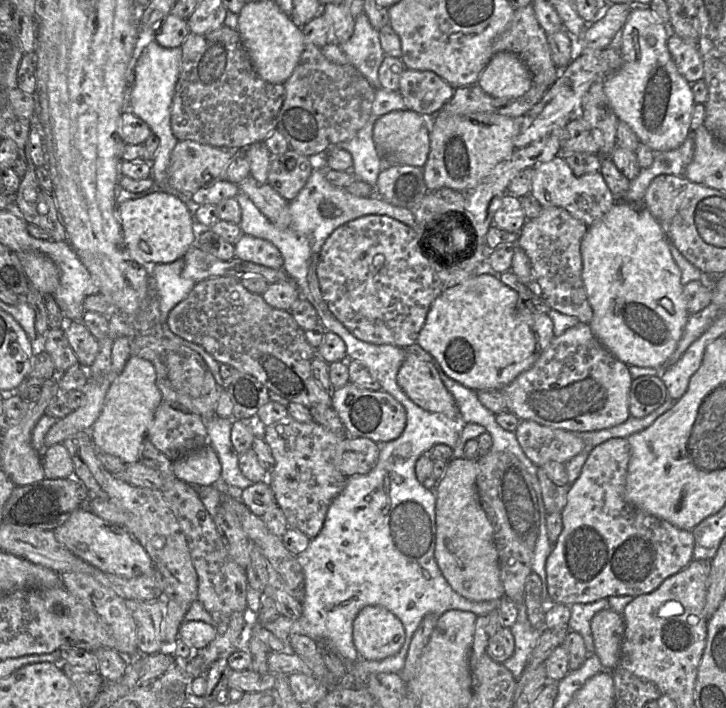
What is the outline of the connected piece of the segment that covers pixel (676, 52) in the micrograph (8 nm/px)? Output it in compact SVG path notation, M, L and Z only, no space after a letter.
M671 33L667 47L678 72L688 83L693 84L703 79L703 62L698 49L698 41L697 43L686 41Z

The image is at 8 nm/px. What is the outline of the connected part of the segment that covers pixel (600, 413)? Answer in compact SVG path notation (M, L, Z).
M579 322L576 326L567 329L562 335L554 337L534 365L530 369L519 374L510 384L501 389L501 391L506 398L507 411L515 414L520 420L535 421L551 428L563 429L575 433L584 433L620 425L630 417L629 393L632 382L633 379L629 372L629 366L617 359L603 346L592 332L589 324Z

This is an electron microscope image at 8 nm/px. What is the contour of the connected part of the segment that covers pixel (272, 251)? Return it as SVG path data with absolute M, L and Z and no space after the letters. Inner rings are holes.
M243 233L234 244L234 254L241 260L273 269L282 268L284 264L282 254L275 245Z

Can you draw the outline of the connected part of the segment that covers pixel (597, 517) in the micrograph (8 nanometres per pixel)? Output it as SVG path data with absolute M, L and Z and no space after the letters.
M611 438L590 450L579 477L571 485L561 511L562 531L545 566L548 594L553 603L571 606L610 596L647 594L693 560L694 537L691 531L679 529L666 520L648 514L625 499L629 460L627 438Z

